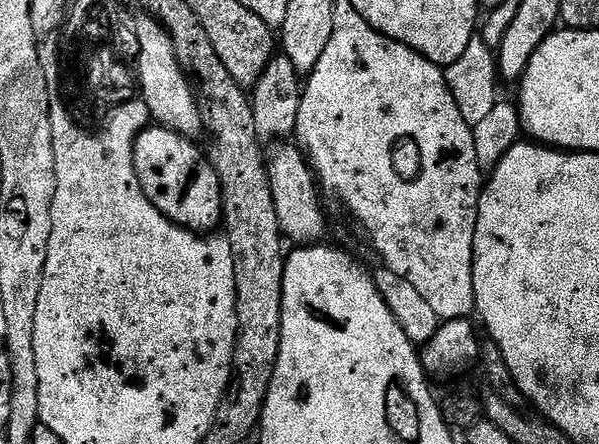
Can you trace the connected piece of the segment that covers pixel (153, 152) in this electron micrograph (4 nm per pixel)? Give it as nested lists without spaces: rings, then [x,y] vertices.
[[[152,124],[135,141],[135,174],[141,191],[145,191],[147,202],[157,207],[162,217],[168,217],[173,224],[192,231],[215,231],[220,228],[223,220],[223,198],[219,191],[219,180],[206,156],[201,155],[200,150],[198,153],[191,145],[194,144],[180,139],[171,129]]]

